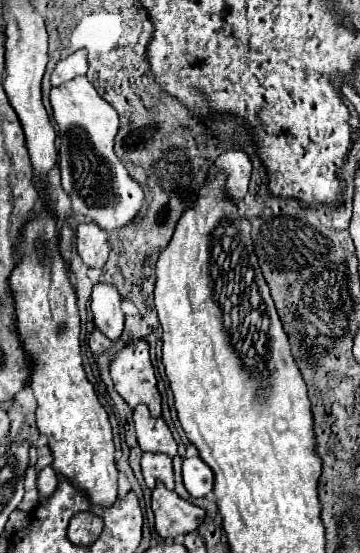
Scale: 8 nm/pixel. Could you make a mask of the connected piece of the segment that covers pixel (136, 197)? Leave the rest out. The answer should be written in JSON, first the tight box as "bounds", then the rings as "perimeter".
{"bounds":[51,76,145,232],"perimeter":[[[77,76],[57,88],[51,88],[51,108],[61,136],[61,186],[73,200],[73,212],[91,216],[103,230],[109,232],[127,226],[127,222],[139,214],[145,194],[113,152],[119,130],[119,114],[97,94],[95,86],[85,76]]]}

